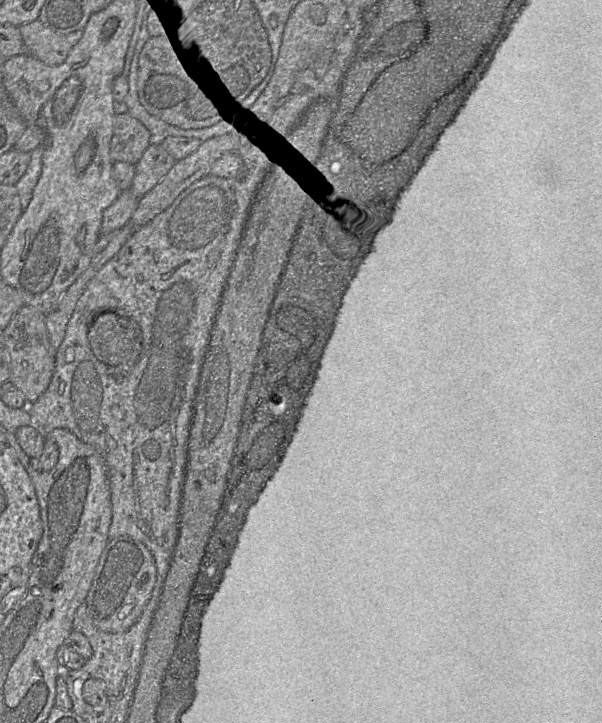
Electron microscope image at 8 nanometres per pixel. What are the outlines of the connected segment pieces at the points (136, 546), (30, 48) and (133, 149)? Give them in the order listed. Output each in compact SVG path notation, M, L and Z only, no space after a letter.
M127 535L109 538L85 599L94 625L109 633L130 628L140 618L151 597L156 574L153 555L142 542Z
M39 19L19 26L26 53L48 65L60 65L68 57L72 44Z
M128 112L115 114L110 157L113 162L136 164L154 141L150 131Z

